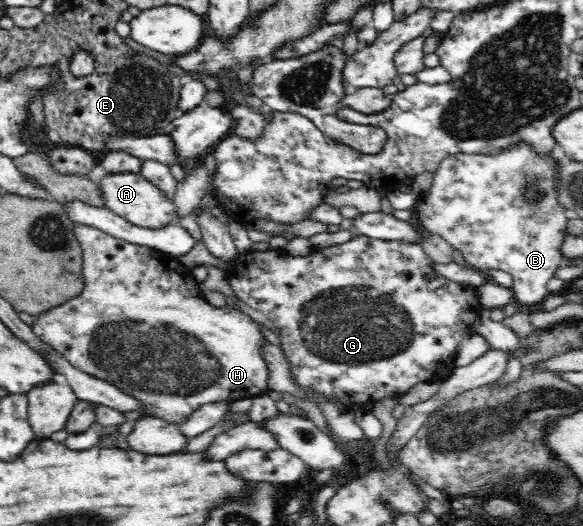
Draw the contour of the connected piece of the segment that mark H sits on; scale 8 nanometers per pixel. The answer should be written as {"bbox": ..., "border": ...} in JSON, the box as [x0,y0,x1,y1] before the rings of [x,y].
{"bbox":[32,223,269,423],"border":[[[71,223],[74,237],[80,244],[83,260],[82,260],[82,280],[84,280],[84,287],[76,297],[68,299],[66,303],[52,307],[50,311],[38,315],[32,321],[32,329],[34,333],[60,351],[60,353],[76,368],[89,373],[95,378],[102,379],[111,383],[112,385],[122,389],[122,391],[134,395],[136,400],[144,402],[146,410],[150,415],[168,420],[170,423],[180,423],[182,419],[188,418],[202,405],[210,402],[229,401],[235,402],[239,399],[251,399],[256,396],[266,394],[269,387],[267,386],[267,367],[263,360],[263,355],[259,345],[265,340],[260,335],[255,322],[250,316],[230,308],[216,308],[204,299],[202,296],[199,283],[194,279],[191,270],[184,267],[175,256],[155,250],[154,248],[144,247],[128,243],[123,239],[118,239],[108,235],[108,233],[91,227],[90,225],[83,225],[82,223]]]}

